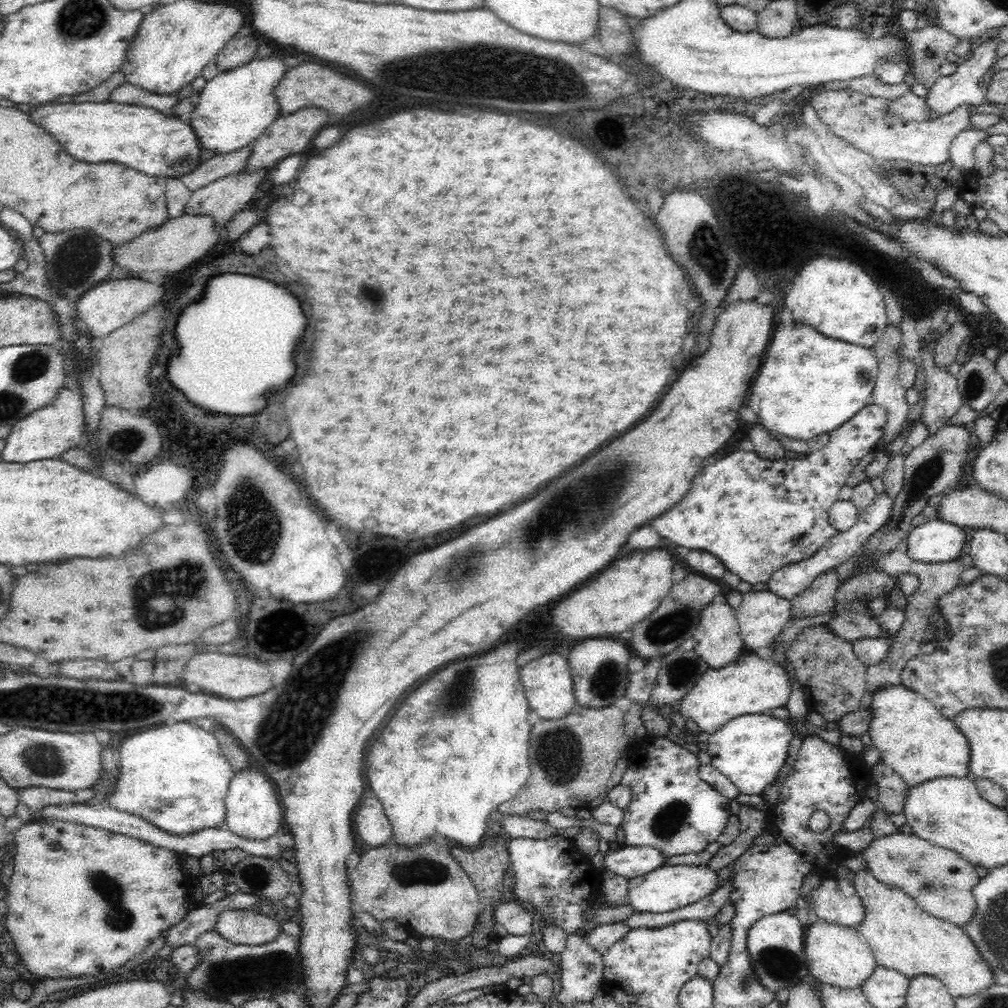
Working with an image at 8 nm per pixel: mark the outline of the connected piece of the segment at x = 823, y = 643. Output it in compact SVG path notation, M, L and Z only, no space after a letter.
M824 626L804 629L787 652L794 678L803 686L810 710L824 720L839 721L842 716L862 708L862 696L867 691L867 667L858 659L852 643L836 638Z

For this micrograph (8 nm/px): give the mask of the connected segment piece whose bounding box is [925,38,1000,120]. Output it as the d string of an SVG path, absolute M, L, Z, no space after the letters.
M999 38L989 39L985 43L973 46L971 54L964 60L959 61L957 64L956 71L948 76L940 76L940 79L932 86L929 90L928 97L925 99L931 109L931 114L933 114L934 119L938 119L940 116L948 115L952 113L956 108L965 105L980 105L986 104L990 107L995 106L989 104L986 100L986 90L980 86L980 79L983 78L984 73L987 72L988 68L994 61L994 50L997 44L1000 42Z

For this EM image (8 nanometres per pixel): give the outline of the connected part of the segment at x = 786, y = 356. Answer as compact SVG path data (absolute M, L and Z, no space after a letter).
M776 323L760 376L751 384L748 406L758 414L759 422L772 433L806 442L816 436L834 432L868 405L868 398L879 372L876 357L869 348L828 338L805 324Z

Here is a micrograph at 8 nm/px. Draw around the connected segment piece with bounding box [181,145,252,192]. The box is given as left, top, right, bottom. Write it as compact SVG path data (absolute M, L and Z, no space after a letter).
M248 145L236 152L214 155L198 168L183 174L182 182L188 190L194 192L220 178L237 174L245 165L245 160L250 156L251 150L251 145Z

